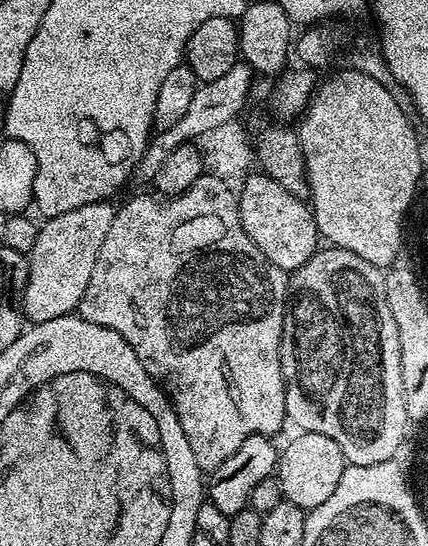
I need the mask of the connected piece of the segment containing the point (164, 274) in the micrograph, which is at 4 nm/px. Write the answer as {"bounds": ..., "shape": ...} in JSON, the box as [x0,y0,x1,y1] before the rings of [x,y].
{"bounds":[77,173,289,472],"shape":[[[204,173],[203,177],[198,178],[185,192],[166,200],[151,194],[139,194],[136,198],[129,199],[123,207],[120,205],[116,209],[115,219],[101,243],[97,264],[93,264],[93,276],[89,276],[89,288],[85,288],[85,296],[81,296],[77,314],[78,317],[101,324],[105,328],[113,328],[113,332],[117,332],[117,336],[124,338],[129,348],[137,352],[137,360],[141,360],[145,372],[149,372],[151,379],[159,385],[159,389],[175,407],[181,432],[185,432],[185,440],[189,440],[189,448],[193,448],[193,460],[197,460],[197,468],[210,472],[221,468],[221,464],[225,464],[225,460],[229,460],[229,456],[233,456],[233,452],[237,452],[237,448],[241,448],[241,444],[245,444],[249,436],[275,436],[282,428],[283,422],[285,426],[288,421],[285,408],[287,385],[281,372],[279,349],[283,339],[283,325],[286,324],[289,313],[289,278],[281,268],[277,268],[277,264],[267,259],[265,252],[261,252],[261,248],[257,248],[253,240],[249,240],[241,224],[237,194],[212,173]]]}

